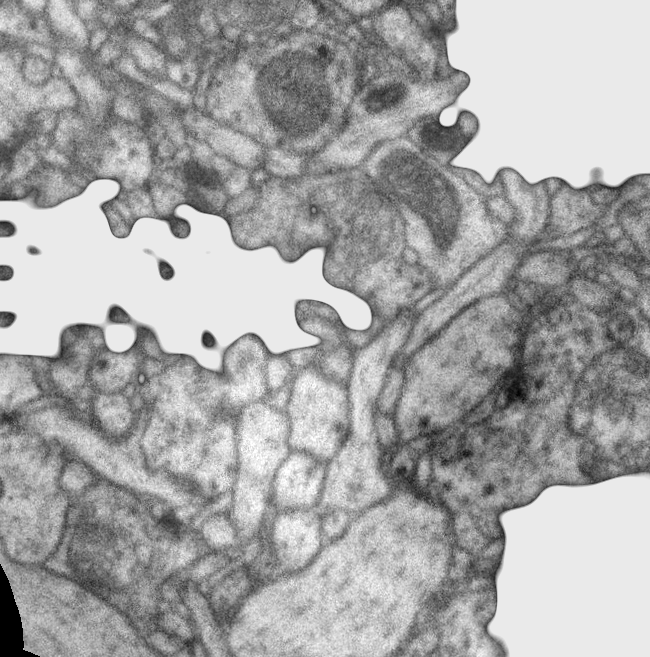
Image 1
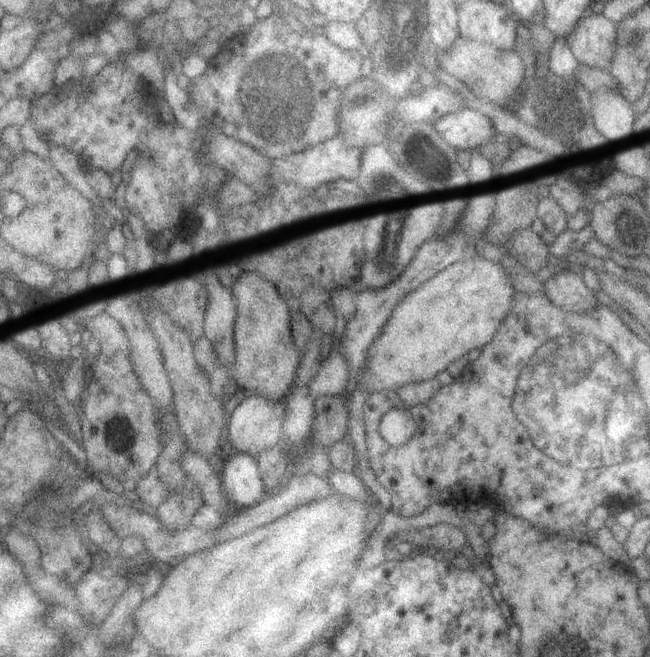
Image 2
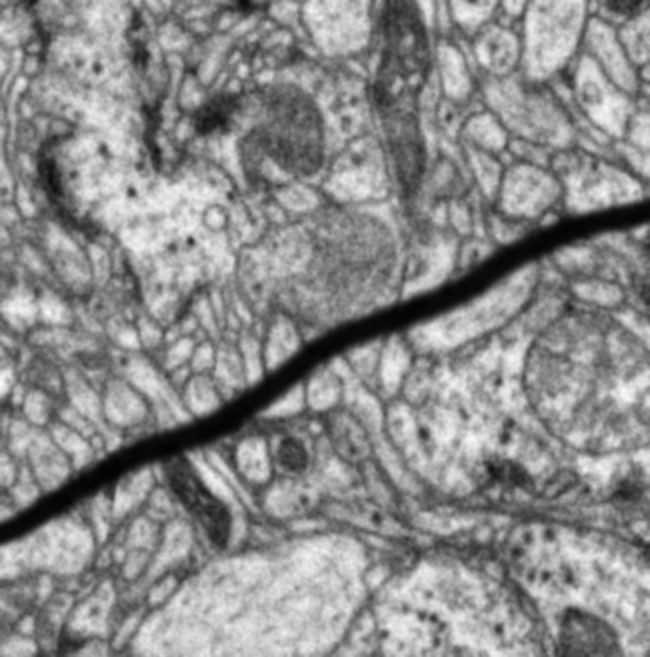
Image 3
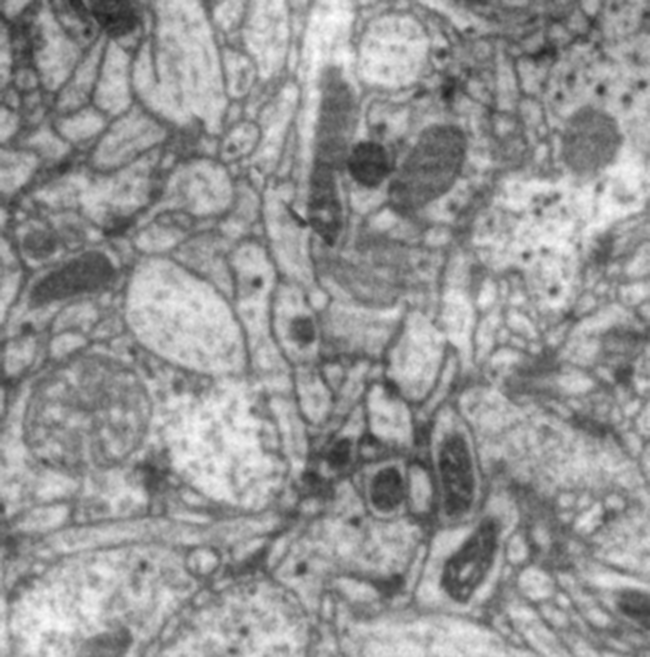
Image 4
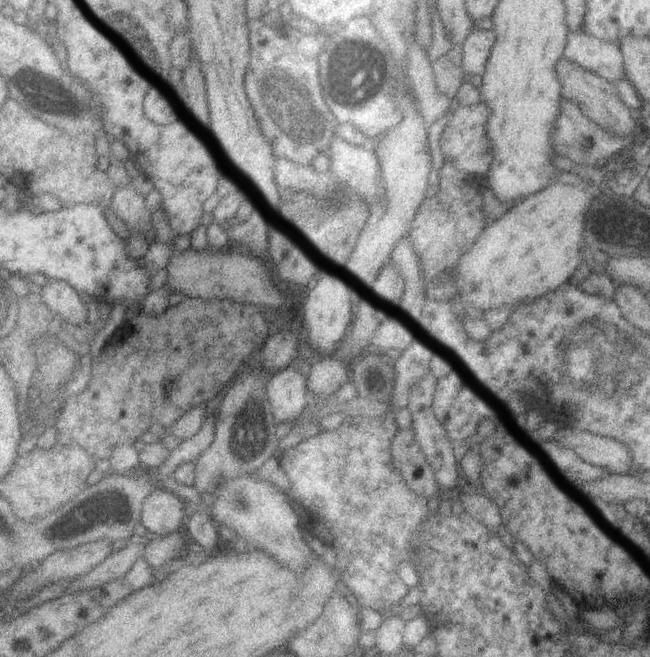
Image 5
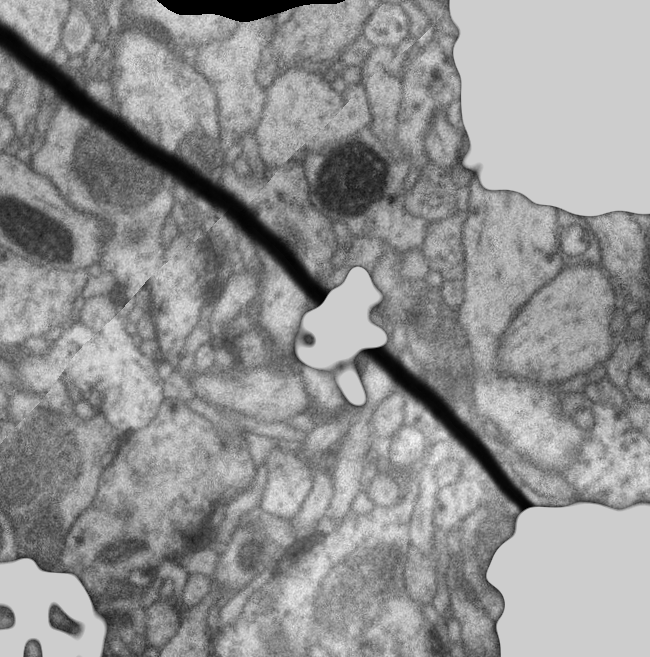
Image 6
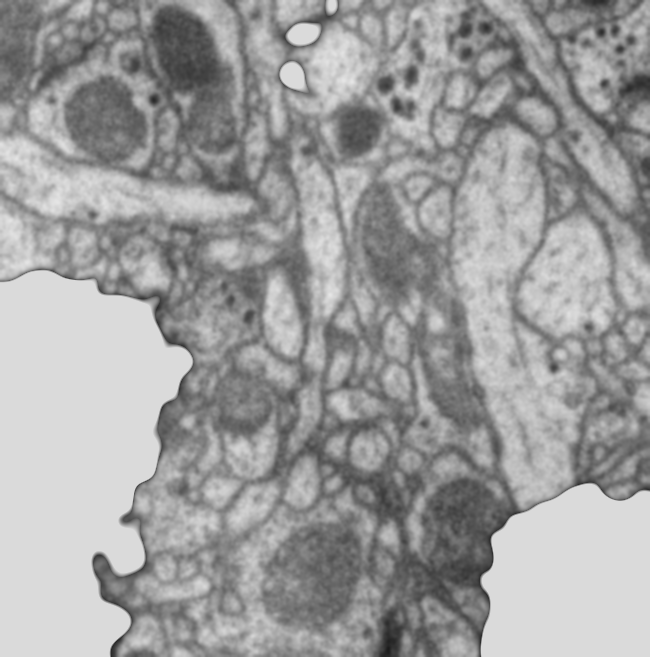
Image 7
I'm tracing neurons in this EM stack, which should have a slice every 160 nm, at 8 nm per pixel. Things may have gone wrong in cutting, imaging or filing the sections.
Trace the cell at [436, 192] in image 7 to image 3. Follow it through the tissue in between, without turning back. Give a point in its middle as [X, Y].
[524, 193]

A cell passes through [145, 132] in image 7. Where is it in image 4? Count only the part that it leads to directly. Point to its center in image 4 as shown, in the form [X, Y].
[607, 98]

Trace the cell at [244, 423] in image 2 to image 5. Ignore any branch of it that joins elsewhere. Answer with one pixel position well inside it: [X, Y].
[327, 307]

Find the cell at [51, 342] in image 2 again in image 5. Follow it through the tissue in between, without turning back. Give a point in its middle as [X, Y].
[62, 298]

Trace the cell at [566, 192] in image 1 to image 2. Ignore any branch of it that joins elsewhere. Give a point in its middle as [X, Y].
[517, 203]

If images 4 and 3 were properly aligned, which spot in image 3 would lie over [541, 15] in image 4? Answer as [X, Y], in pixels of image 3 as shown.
[173, 19]

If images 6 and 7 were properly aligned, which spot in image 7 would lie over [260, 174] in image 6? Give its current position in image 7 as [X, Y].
[286, 101]

